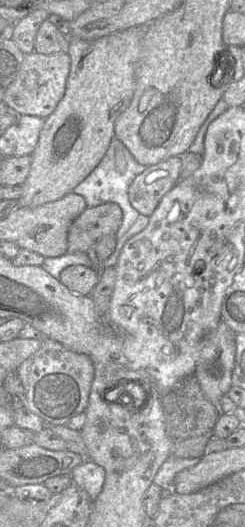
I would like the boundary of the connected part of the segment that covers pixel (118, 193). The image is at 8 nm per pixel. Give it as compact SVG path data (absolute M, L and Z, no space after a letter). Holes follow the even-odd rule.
M114 135L101 162L79 185L74 188L73 191L84 197L88 207L98 206L107 202L118 204L122 209L123 218L121 226L115 235L117 238L121 238L140 215L129 201L128 190L135 177L145 170L146 166L139 164L124 144ZM117 150L122 152L127 163L124 172L119 172L116 167L115 155Z

